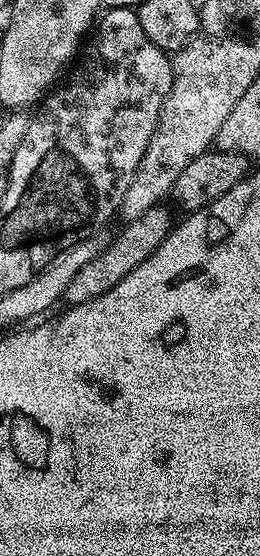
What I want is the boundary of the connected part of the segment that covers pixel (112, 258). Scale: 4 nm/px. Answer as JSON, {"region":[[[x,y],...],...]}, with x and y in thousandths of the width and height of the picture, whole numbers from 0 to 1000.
{"region":[[[631,372],[585,374],[554,388],[481,399],[465,406],[473,412],[458,415],[454,428],[442,433],[427,432],[408,448],[385,451],[385,459],[369,459],[369,466],[350,466],[277,500],[277,509],[262,509],[246,536],[258,550],[338,545],[354,538],[400,531],[400,523],[431,523],[431,516],[446,516],[446,509],[462,509],[462,502],[477,502],[477,495],[523,487],[523,480],[538,480],[538,473],[554,473],[554,466],[569,466],[569,459],[585,459],[585,451],[600,451],[600,444],[615,444],[615,437],[631,437],[631,430],[658,415],[662,396],[654,397],[650,383],[623,374]]]}

